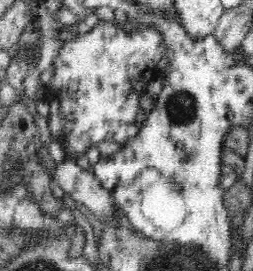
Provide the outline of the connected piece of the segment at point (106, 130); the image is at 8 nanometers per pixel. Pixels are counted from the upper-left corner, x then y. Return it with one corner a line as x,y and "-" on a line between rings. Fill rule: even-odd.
98,20
97,24
90,31
65,41
59,47
58,55
56,55
52,65
52,79
45,84
45,89
49,93
50,108
48,122
50,137
52,137
53,141
60,143
67,158
74,158
78,154
86,154
90,148
96,148
103,141
123,143
124,140
130,140
131,136
138,133
139,127
143,123
143,117
146,116
146,111
140,108
140,97
144,95
148,81
140,81
137,75
140,75
143,71
150,71
150,69
156,68
158,61
164,55
168,55
168,46
166,46
166,40
164,40
164,32
156,31
152,28
136,29
135,31
126,32
123,28
118,28
114,22
104,20

